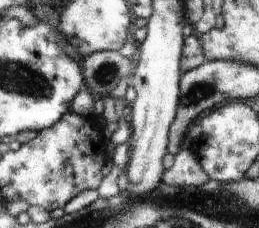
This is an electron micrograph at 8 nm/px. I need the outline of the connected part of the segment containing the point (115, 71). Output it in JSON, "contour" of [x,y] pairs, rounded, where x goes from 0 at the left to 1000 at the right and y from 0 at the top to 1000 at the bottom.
{"contour":[[[371,224],[328,246],[313,320],[332,395],[371,430],[425,421],[425,404],[471,342],[506,342],[521,311],[521,259],[456,224]]]}

